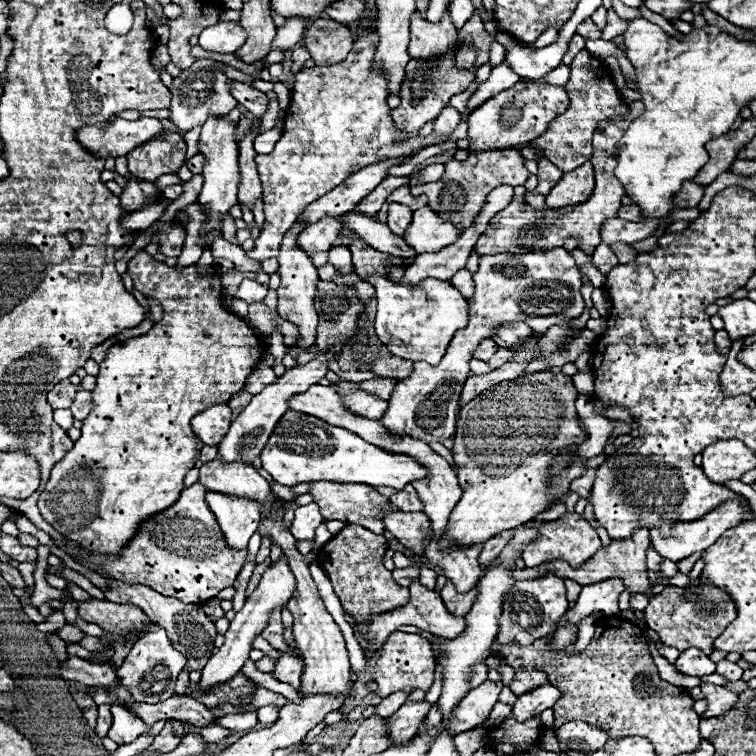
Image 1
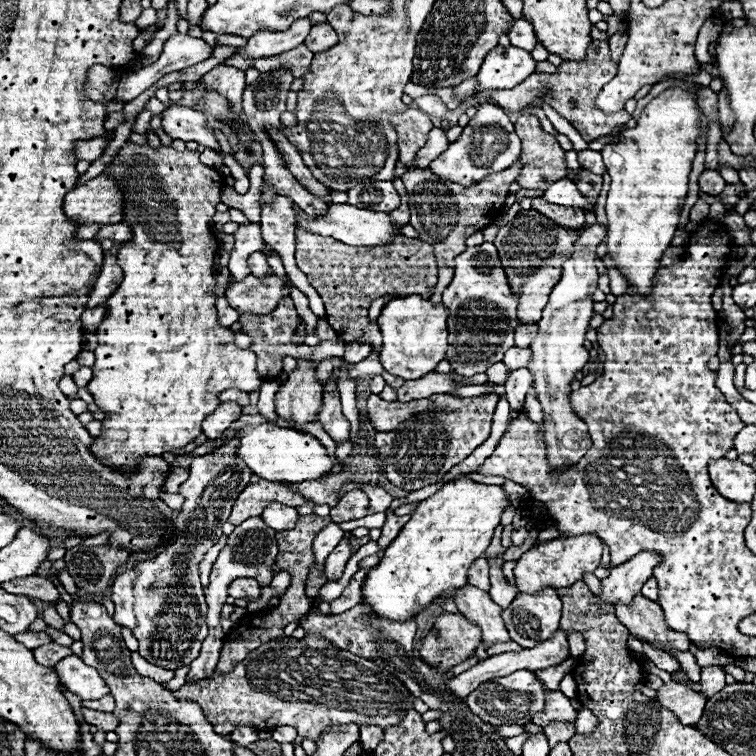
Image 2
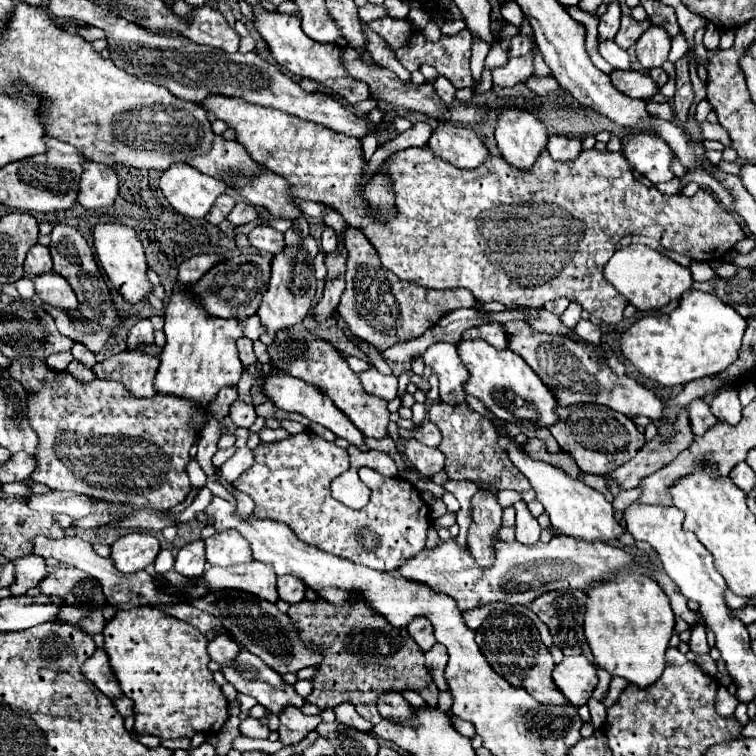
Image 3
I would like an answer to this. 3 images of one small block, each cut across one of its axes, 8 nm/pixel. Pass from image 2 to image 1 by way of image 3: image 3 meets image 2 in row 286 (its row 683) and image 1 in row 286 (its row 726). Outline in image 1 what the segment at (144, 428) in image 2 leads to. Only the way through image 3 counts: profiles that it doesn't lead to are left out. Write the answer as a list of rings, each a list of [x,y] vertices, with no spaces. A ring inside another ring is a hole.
[[[140,250],[130,260],[128,270],[134,288],[158,300],[164,308],[164,316],[148,334],[118,342],[106,352],[104,362],[100,362],[100,374],[96,376],[96,388],[92,390],[92,412],[84,420],[82,436],[52,468],[50,480],[38,500],[44,520],[66,540],[72,540],[90,552],[108,552],[108,556],[120,552],[120,548],[132,540],[132,532],[136,532],[148,516],[170,508],[178,500],[184,490],[184,478],[198,462],[204,446],[190,428],[192,416],[212,404],[228,402],[240,392],[266,352],[262,338],[258,338],[240,316],[230,314],[220,306],[224,288],[214,266],[206,276],[196,276],[196,266],[176,272],[174,266],[156,262]]]

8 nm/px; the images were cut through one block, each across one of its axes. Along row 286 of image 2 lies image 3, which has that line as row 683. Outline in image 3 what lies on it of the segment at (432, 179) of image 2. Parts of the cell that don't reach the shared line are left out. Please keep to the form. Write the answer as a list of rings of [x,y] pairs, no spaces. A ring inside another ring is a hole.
[[[434,644],[434,648],[426,652],[426,666],[428,666],[428,672],[434,678],[438,690],[446,690],[448,688],[446,680],[444,680],[446,662],[448,662],[448,654],[446,654],[446,648],[442,644]]]

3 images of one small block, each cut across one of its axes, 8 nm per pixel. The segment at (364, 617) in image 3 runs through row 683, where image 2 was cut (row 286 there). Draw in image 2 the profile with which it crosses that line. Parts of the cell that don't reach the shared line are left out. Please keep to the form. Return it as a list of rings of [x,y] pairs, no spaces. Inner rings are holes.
[[[296,232],[296,236],[302,236],[302,244],[306,240],[306,244],[304,244],[306,246],[306,264],[304,264],[304,248],[302,248],[302,268],[300,270],[308,276],[308,282],[322,296],[324,306],[326,306],[326,320],[338,332],[338,336],[340,336],[342,342],[356,342],[356,340],[358,342],[368,342],[372,346],[372,350],[380,352],[382,350],[382,338],[378,336],[376,324],[372,324],[370,318],[368,318],[368,308],[370,308],[372,300],[376,300],[380,296],[386,296],[386,294],[396,294],[396,296],[412,296],[412,294],[418,294],[424,300],[428,300],[432,296],[434,286],[436,286],[436,258],[434,258],[432,246],[428,250],[426,244],[416,244],[418,240],[414,240],[414,238],[406,238],[406,236],[400,236],[398,234],[394,238],[394,242],[386,244],[386,246],[366,248],[366,246],[346,246],[346,244],[340,244],[338,240],[332,240],[332,238],[326,238],[326,236],[316,236],[314,238],[312,232]],[[326,250],[332,250],[330,260],[326,260],[326,264],[330,264],[330,268],[322,268],[320,266],[324,262],[322,256],[326,254]]]

